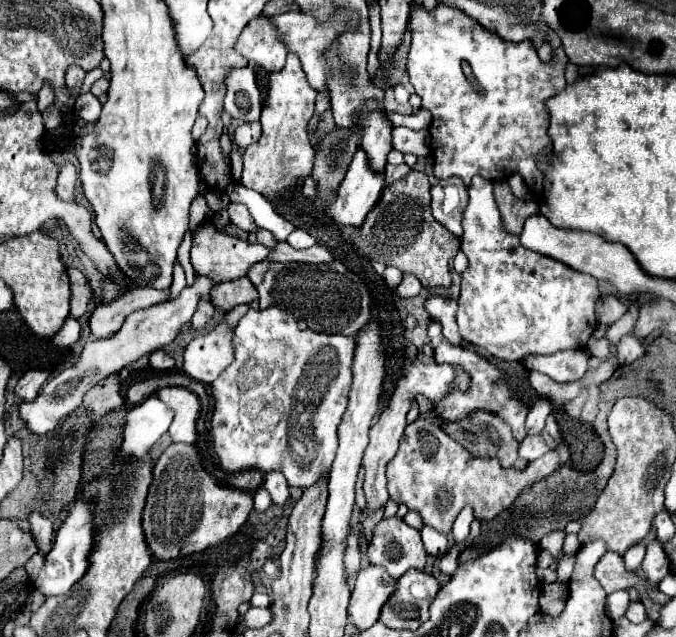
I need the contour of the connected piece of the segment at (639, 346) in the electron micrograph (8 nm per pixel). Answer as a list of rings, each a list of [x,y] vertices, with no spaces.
[[[633,331],[627,333],[617,345],[617,360],[620,365],[632,363],[641,359],[643,355],[645,355],[645,347],[641,339],[633,335]]]

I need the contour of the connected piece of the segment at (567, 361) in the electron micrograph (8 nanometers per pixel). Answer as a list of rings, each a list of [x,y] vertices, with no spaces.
[[[585,349],[575,351],[559,351],[555,355],[527,355],[523,359],[527,369],[535,369],[547,373],[557,381],[577,381],[589,369],[589,355]]]

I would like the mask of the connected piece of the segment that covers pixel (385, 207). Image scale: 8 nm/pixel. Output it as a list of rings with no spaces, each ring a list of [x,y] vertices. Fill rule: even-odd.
[[[411,171],[403,179],[403,191],[395,189],[395,195],[383,195],[381,205],[369,211],[363,227],[359,231],[345,227],[343,237],[349,239],[355,249],[385,265],[395,265],[403,273],[413,273],[423,283],[423,287],[449,287],[449,259],[459,251],[459,239],[445,231],[431,215],[431,195],[429,181],[423,171]],[[407,181],[407,183],[405,183]]]

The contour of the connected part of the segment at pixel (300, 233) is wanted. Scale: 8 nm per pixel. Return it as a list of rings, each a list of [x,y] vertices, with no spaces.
[[[295,229],[289,237],[287,237],[287,243],[293,247],[293,249],[307,249],[311,245],[317,243],[317,239],[313,235],[309,235],[307,231],[303,229]]]

